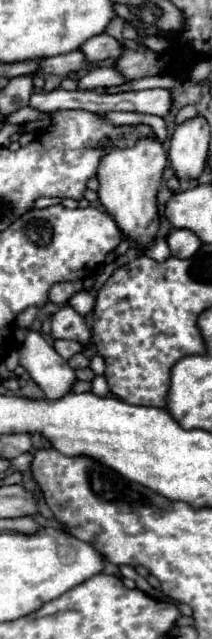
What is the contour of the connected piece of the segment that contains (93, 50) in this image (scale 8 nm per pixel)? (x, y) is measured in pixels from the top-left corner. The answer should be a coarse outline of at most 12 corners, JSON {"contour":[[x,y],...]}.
{"contour":[[94,36],[80,50],[90,62],[118,58],[124,46],[116,38]]}

